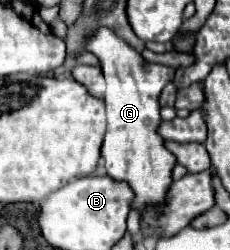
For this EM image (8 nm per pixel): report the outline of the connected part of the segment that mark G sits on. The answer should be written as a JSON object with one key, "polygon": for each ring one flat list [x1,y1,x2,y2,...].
{"polygon":[[98,29,98,33,94,33,86,43,86,49,100,59,100,67,106,77,108,129,102,145,106,171,110,177,130,183,136,193,132,207,144,211,148,205,162,203,166,189,172,183,174,155,164,149,164,139,156,133,156,127,160,123,158,97,164,85,172,81,174,69,146,63,110,29]]}

